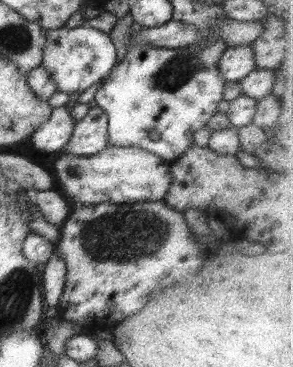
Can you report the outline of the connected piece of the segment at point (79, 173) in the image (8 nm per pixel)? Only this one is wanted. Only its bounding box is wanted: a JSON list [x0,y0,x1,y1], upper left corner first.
[54,145,172,207]

